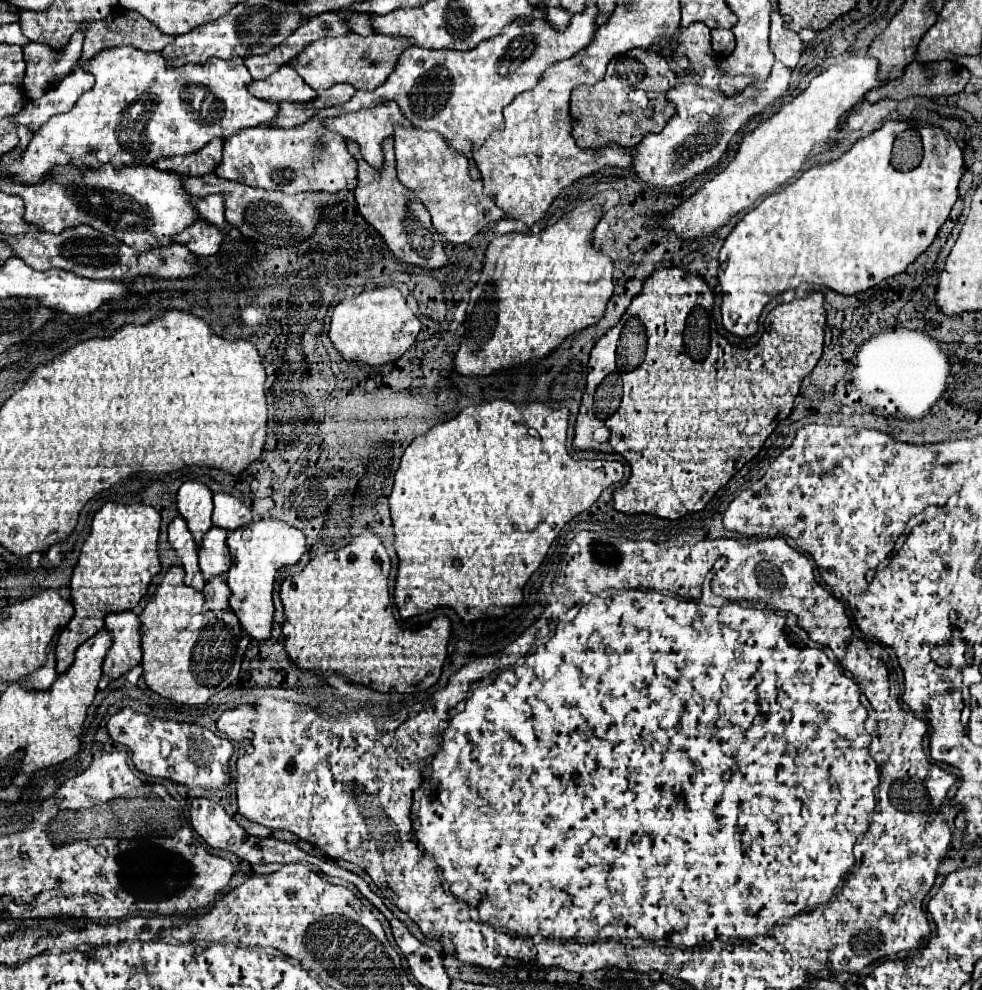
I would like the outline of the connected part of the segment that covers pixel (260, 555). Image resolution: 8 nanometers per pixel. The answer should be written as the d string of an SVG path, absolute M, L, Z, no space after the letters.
M260 518L252 520L250 524L228 532L228 548L232 556L230 570L226 572L226 582L232 590L230 608L236 612L242 628L256 640L270 638L272 630L272 592L276 570L288 564L296 564L300 556L306 552L306 536L300 528L276 520L276 518Z

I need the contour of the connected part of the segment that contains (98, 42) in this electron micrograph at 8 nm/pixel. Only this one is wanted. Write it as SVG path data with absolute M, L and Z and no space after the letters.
M140 14L138 16L110 16L110 18L104 18L104 20L94 20L94 22L88 22L86 30L84 30L84 50L82 50L82 60L80 64L86 60L86 58L92 58L98 50L102 50L102 46L138 46L140 50L146 50L146 52L160 52L168 42L172 42L174 36L166 36L158 30L158 26L146 18L142 18Z

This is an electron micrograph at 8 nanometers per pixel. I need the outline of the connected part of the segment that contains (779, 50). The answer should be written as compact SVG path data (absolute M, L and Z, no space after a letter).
M778 10L772 12L772 24L770 24L770 50L774 56L790 66L796 68L802 52L804 52L804 42L798 32L788 28L788 18L782 16Z

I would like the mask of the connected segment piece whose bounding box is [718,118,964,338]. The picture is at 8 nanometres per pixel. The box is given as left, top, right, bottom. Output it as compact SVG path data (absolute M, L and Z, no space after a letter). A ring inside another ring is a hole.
M896 118L896 120L886 120L878 130L874 130L872 134L860 138L854 142L854 146L842 154L840 158L836 160L830 160L830 162L824 162L824 164L816 164L812 166L810 170L806 170L794 184L790 186L784 186L780 192L776 194L770 194L768 198L764 198L754 210L750 210L748 214L744 214L744 218L734 226L734 230L728 234L722 250L720 250L720 270L718 270L718 280L720 280L720 286L722 286L722 294L724 294L724 300L722 300L722 326L740 336L740 338L746 338L746 336L752 336L756 330L758 330L758 316L762 312L762 308L780 292L784 290L792 290L796 288L800 282L808 282L808 284L816 284L816 286L824 286L824 288L832 288L840 294L856 294L856 292L862 292L862 290L868 290L872 286L876 286L878 282L882 282L884 278L890 278L890 276L896 276L900 272L906 270L906 266L910 262L914 262L930 244L932 240L936 238L940 226L946 222L956 198L958 198L958 182L962 178L962 172L964 172L964 160L962 160L962 148L956 144L956 140L946 132L942 130L940 126L936 124L920 124L916 120L906 120L906 118ZM912 124L918 124L918 130L922 134L922 144L924 144L924 156L920 160L920 164L912 170L896 170L892 164L890 164L890 154L892 154L892 144L896 140L896 136L900 132L904 132L906 128L912 128Z

